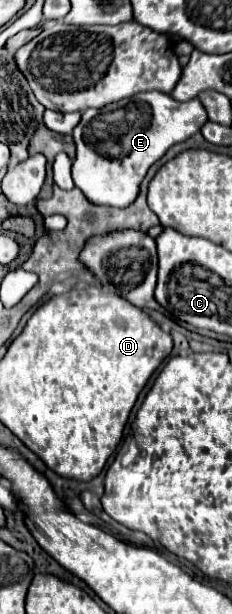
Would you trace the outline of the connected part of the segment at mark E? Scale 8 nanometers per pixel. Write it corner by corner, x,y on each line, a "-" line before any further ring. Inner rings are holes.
159,91
137,93
129,99
107,105
105,109
101,109
95,119
99,123
103,121
103,127
99,125
99,129
89,129
87,109
81,117
81,123
73,131
77,145
73,181
91,203
117,209
125,209
137,199
141,181
145,179
149,167
159,161
169,147
199,133
209,119
203,103
197,97
187,103
179,103
171,95
-
119,109
125,109
123,117

